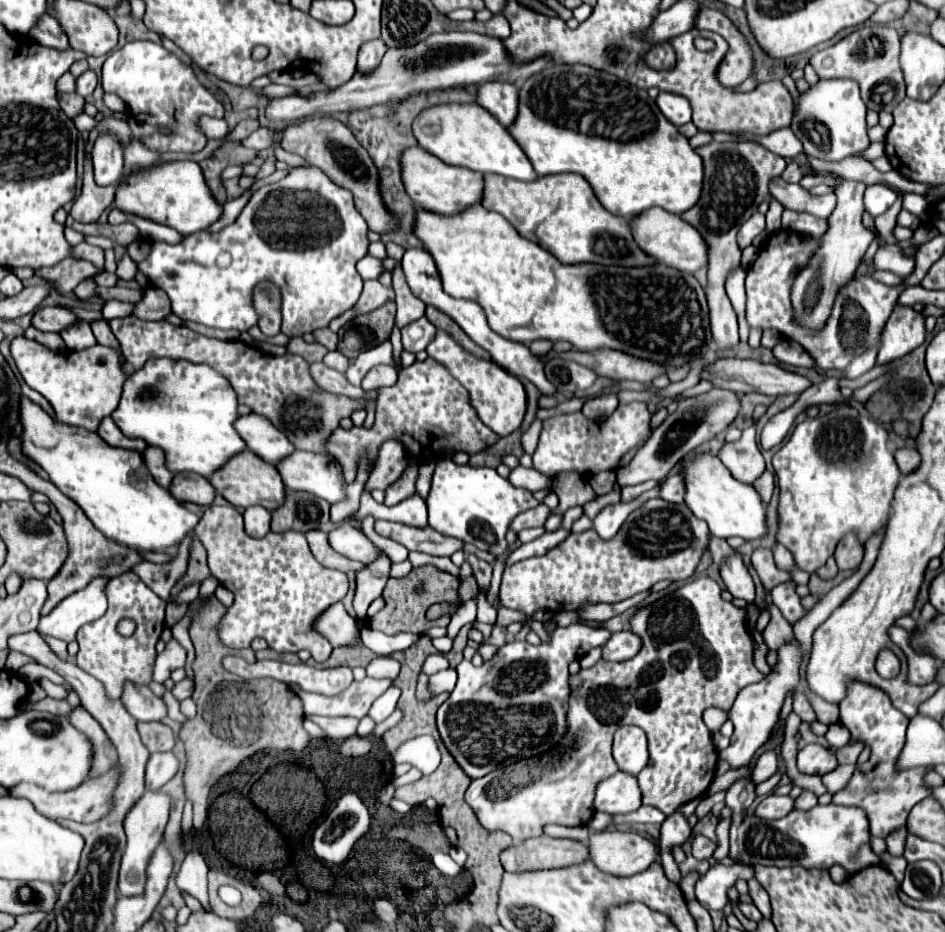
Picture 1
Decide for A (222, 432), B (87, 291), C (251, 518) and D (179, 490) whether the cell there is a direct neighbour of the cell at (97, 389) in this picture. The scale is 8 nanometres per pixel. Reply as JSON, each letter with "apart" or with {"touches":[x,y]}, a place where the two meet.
{"A":{"touches":[121,394]},"B":"apart","C":"apart","D":"apart"}

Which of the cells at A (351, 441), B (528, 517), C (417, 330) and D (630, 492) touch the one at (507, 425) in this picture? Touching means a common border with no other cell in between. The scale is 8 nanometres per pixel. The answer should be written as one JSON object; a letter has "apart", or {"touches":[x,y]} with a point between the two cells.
{"A":{"touches":[468,395]},"B":"apart","C":{"touches":[432,340]},"D":"apart"}

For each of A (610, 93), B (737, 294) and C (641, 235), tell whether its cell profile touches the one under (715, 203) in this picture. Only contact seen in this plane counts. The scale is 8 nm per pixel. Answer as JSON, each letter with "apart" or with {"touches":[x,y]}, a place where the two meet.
{"A":{"touches":[701,183]},"B":{"touches":[731,302]},"C":{"touches":[700,235]}}

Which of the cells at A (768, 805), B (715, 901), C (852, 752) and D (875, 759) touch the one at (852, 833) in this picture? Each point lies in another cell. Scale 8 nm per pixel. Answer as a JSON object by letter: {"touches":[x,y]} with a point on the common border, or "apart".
{"A":{"touches":[771,819]},"B":{"touches":[743,863]},"C":"apart","D":{"touches":[861,808]}}

